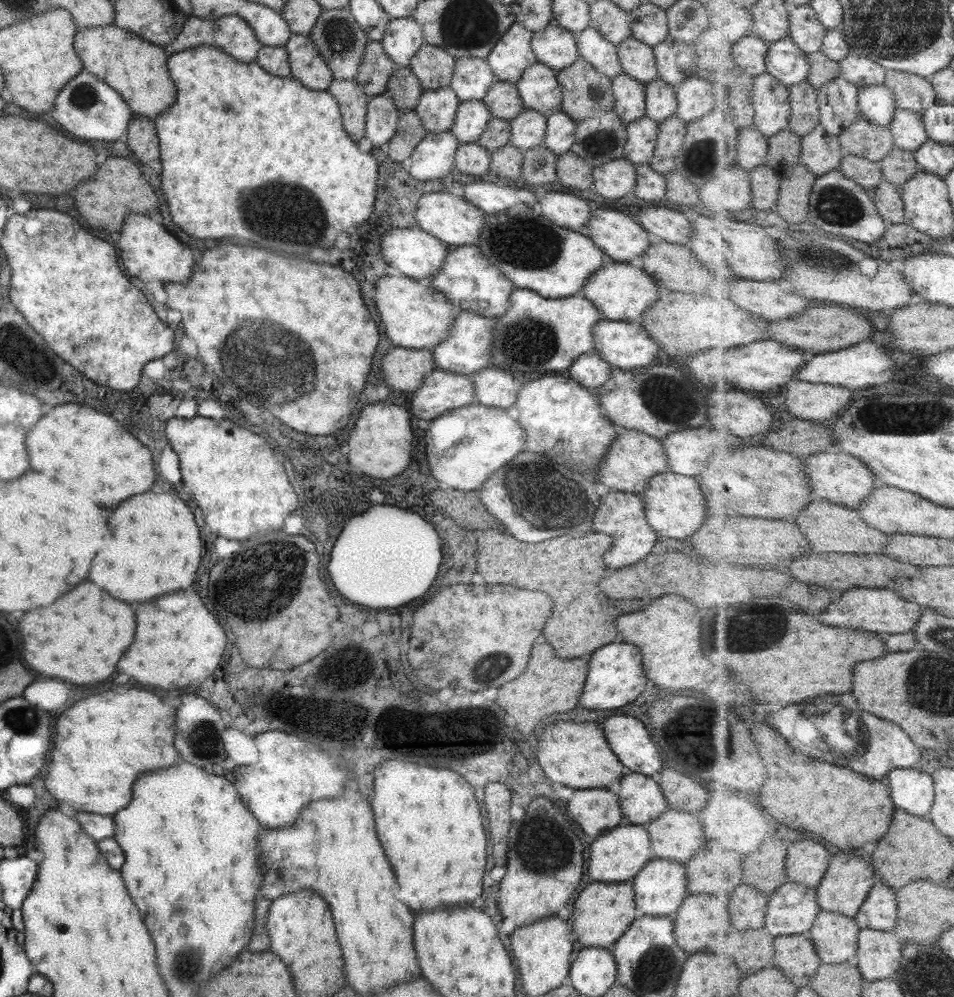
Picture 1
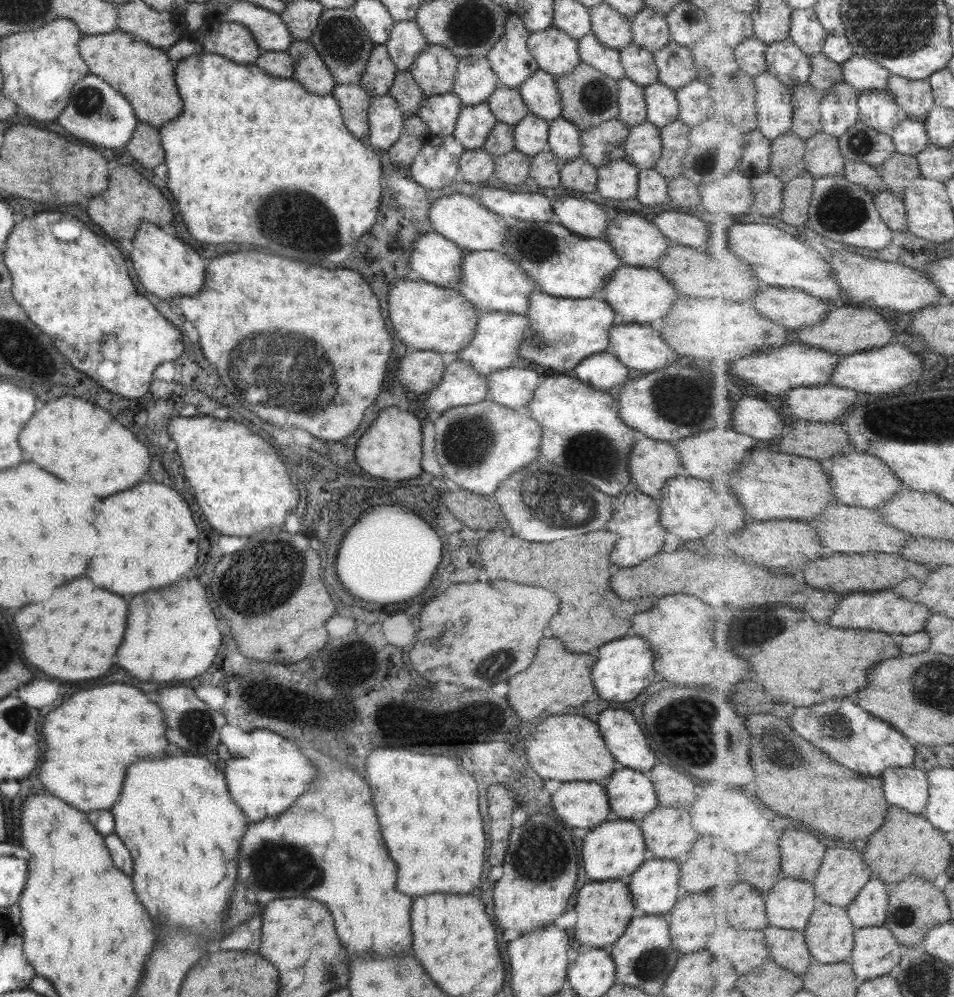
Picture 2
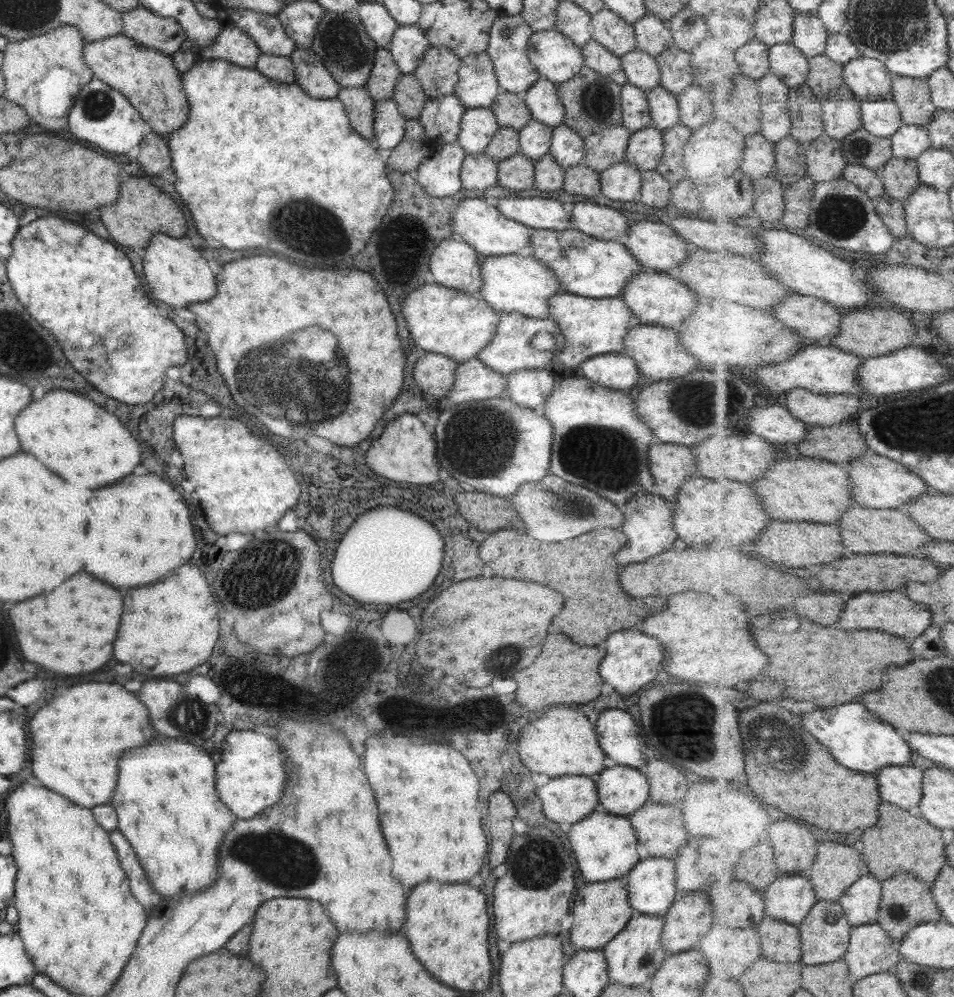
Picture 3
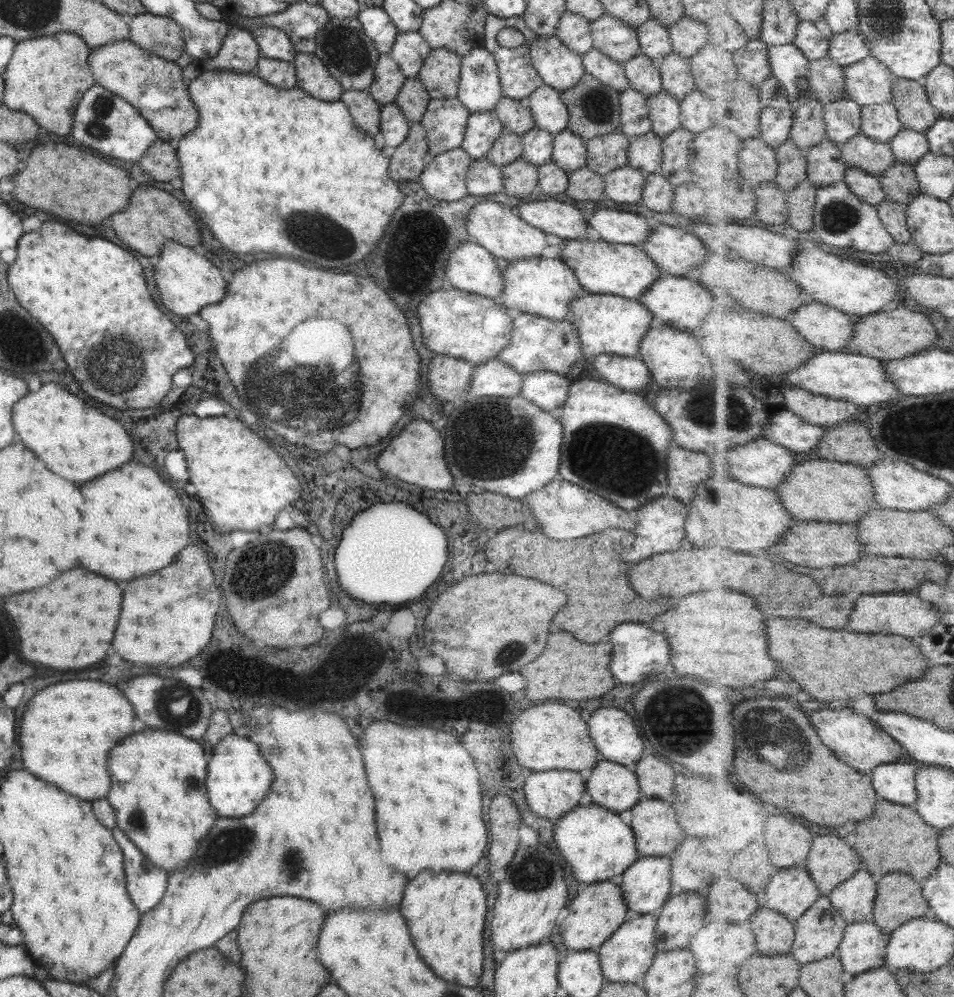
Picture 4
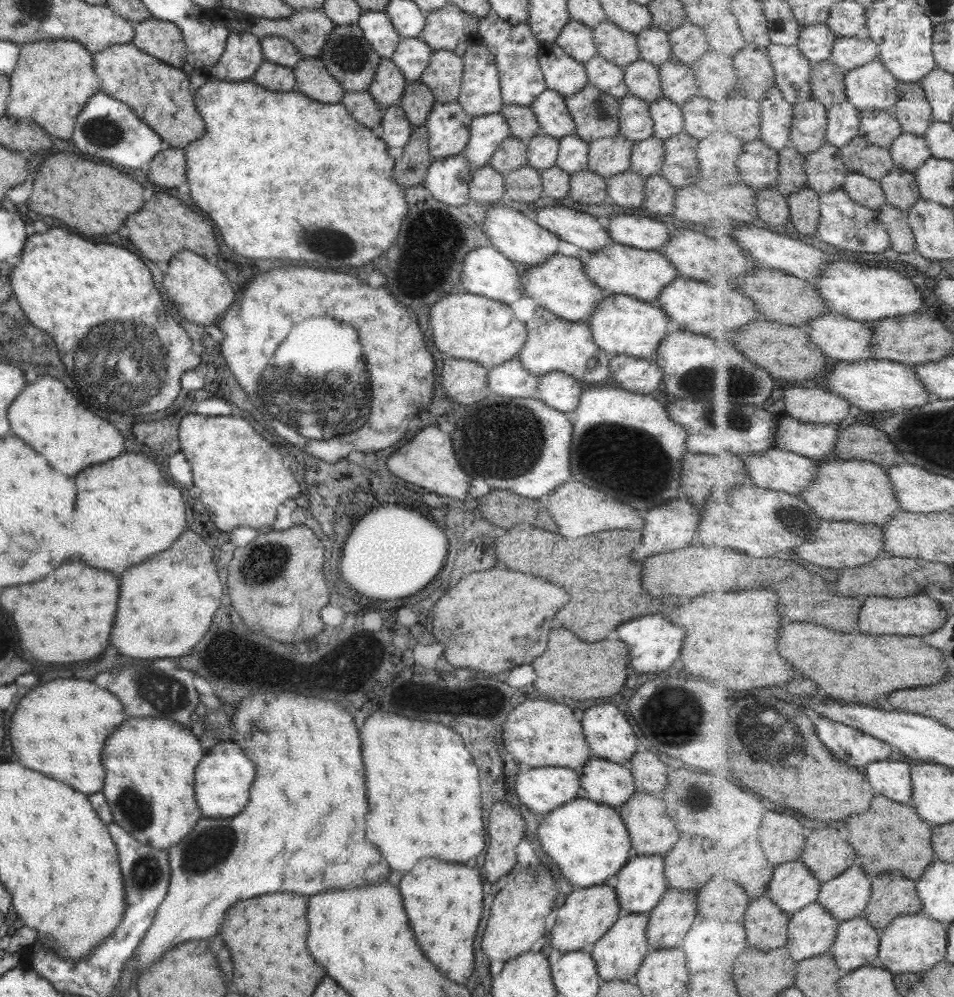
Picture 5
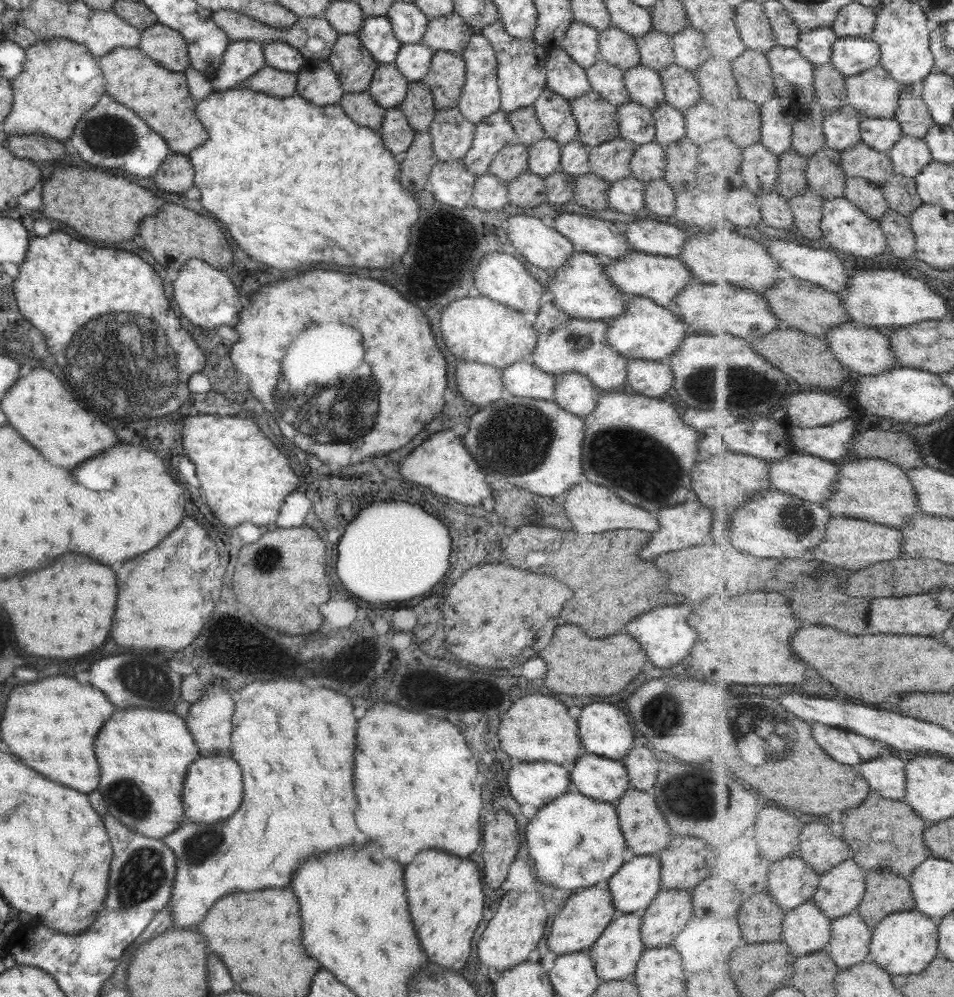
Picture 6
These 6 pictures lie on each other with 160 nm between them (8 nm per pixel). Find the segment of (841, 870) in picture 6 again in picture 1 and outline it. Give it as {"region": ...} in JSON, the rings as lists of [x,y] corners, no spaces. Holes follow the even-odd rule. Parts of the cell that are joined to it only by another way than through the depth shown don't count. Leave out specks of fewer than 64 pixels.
{"region":[[[881,880],[870,890],[861,911],[854,918],[860,928],[891,931],[898,926],[899,907],[897,896],[891,886],[881,884]]]}

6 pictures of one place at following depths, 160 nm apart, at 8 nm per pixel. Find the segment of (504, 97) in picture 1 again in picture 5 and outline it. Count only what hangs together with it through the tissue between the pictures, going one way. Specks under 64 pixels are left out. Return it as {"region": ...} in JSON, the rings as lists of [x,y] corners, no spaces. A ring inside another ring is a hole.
{"region":[[[503,104],[499,114],[508,124],[510,136],[515,139],[526,142],[532,136],[540,133],[535,115],[528,106]]]}

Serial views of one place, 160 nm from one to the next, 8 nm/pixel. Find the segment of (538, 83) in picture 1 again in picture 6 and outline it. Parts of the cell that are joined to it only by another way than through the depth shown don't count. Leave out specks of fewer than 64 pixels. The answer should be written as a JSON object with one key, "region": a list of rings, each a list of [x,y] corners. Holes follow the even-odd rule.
{"region":[[[544,88],[532,104],[545,138],[559,145],[577,140],[577,125],[570,104],[562,96]]]}

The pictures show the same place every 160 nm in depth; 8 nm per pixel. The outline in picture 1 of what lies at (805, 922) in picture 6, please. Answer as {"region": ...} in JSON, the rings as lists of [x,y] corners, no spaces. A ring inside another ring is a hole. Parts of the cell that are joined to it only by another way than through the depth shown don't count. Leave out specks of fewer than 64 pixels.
{"region":[[[822,910],[808,935],[823,964],[846,963],[857,956],[861,928],[853,917]]]}

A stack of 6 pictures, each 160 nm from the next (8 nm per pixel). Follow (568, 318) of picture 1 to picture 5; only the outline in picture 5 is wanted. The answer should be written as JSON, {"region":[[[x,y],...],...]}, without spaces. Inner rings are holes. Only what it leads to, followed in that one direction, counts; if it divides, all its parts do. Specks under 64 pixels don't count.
{"region":[[[615,294],[600,300],[585,322],[599,349],[610,356],[627,355],[634,359],[651,359],[664,336],[673,328],[671,320],[654,304],[632,296]]]}

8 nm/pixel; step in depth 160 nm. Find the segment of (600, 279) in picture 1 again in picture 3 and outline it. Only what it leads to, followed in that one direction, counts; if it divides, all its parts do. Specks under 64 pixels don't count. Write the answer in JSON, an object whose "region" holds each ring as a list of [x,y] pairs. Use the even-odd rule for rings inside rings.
{"region":[[[642,269],[631,281],[624,285],[619,298],[623,299],[629,312],[633,315],[636,324],[657,325],[660,327],[671,328],[678,322],[683,323],[696,307],[696,294],[687,290],[673,273],[659,272]]]}

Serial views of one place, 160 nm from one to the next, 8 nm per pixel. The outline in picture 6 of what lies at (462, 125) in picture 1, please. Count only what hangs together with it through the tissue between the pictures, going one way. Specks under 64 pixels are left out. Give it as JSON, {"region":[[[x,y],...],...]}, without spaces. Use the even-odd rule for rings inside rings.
{"region":[[[497,110],[475,124],[471,146],[461,159],[465,168],[475,177],[488,172],[488,166],[500,148],[516,141],[516,134],[506,115]]]}

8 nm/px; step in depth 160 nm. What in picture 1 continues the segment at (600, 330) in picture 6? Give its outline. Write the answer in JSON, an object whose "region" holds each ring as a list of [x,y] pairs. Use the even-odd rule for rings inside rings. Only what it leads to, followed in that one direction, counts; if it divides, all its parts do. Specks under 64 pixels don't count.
{"region":[[[459,310],[450,332],[448,332],[448,337],[441,340],[431,350],[432,359],[435,363],[434,368],[469,377],[472,373],[491,366],[491,347],[495,323],[495,317],[483,318],[483,316],[477,316],[473,312]]]}

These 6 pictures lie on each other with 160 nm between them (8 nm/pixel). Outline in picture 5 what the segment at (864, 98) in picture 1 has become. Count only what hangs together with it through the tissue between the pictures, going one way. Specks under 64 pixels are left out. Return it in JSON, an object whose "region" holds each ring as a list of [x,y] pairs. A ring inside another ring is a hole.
{"region":[[[874,110],[861,112],[860,132],[873,144],[889,149],[904,130],[893,110]]]}

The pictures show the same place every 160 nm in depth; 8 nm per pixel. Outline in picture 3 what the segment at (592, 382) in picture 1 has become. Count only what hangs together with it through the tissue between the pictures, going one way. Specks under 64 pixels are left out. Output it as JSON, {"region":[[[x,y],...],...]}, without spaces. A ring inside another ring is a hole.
{"region":[[[619,353],[590,356],[581,363],[585,379],[613,391],[629,390],[639,378],[635,361]]]}

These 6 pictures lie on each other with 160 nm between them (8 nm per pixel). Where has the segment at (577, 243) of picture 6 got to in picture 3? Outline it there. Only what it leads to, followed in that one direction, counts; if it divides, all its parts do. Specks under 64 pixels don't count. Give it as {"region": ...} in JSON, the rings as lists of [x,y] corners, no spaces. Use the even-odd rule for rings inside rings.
{"region":[[[501,198],[497,210],[509,220],[529,228],[561,231],[572,228],[570,213],[547,198]]]}

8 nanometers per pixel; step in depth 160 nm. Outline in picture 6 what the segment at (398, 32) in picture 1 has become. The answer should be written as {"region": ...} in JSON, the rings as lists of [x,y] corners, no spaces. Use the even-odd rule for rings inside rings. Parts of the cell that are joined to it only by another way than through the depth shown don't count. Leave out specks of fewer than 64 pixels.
{"region":[[[420,43],[400,45],[394,65],[408,82],[420,81],[430,67],[435,52]]]}

